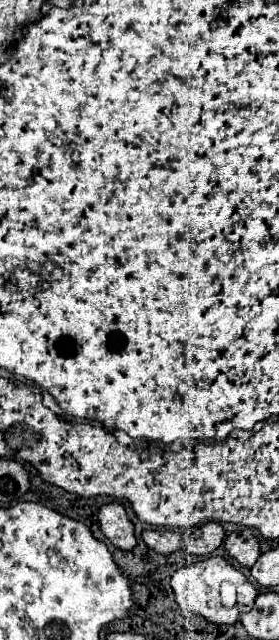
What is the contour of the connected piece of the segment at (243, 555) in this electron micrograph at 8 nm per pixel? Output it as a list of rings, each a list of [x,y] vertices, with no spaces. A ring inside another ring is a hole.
[[[250,529],[232,531],[224,541],[224,549],[228,551],[230,557],[234,557],[240,565],[246,565],[246,567],[252,567],[260,557],[260,545],[254,539]]]

